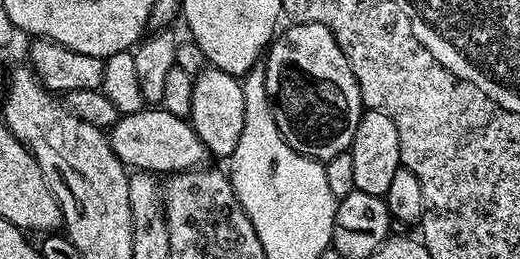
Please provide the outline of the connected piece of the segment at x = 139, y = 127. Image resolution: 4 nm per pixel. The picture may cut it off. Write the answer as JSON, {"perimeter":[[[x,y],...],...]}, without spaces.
{"perimeter":[[[144,107],[135,113],[121,114],[117,123],[110,126],[108,136],[119,161],[134,171],[155,175],[182,173],[186,169],[205,166],[209,162],[206,160],[212,157],[187,118],[172,115],[161,107]]]}

